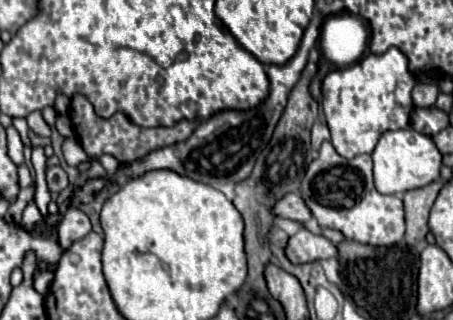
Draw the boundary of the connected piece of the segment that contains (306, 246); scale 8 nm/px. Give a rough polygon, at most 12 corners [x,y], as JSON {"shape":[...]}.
{"shape":[[302,228],[290,236],[286,256],[294,264],[336,258],[324,236]]}

